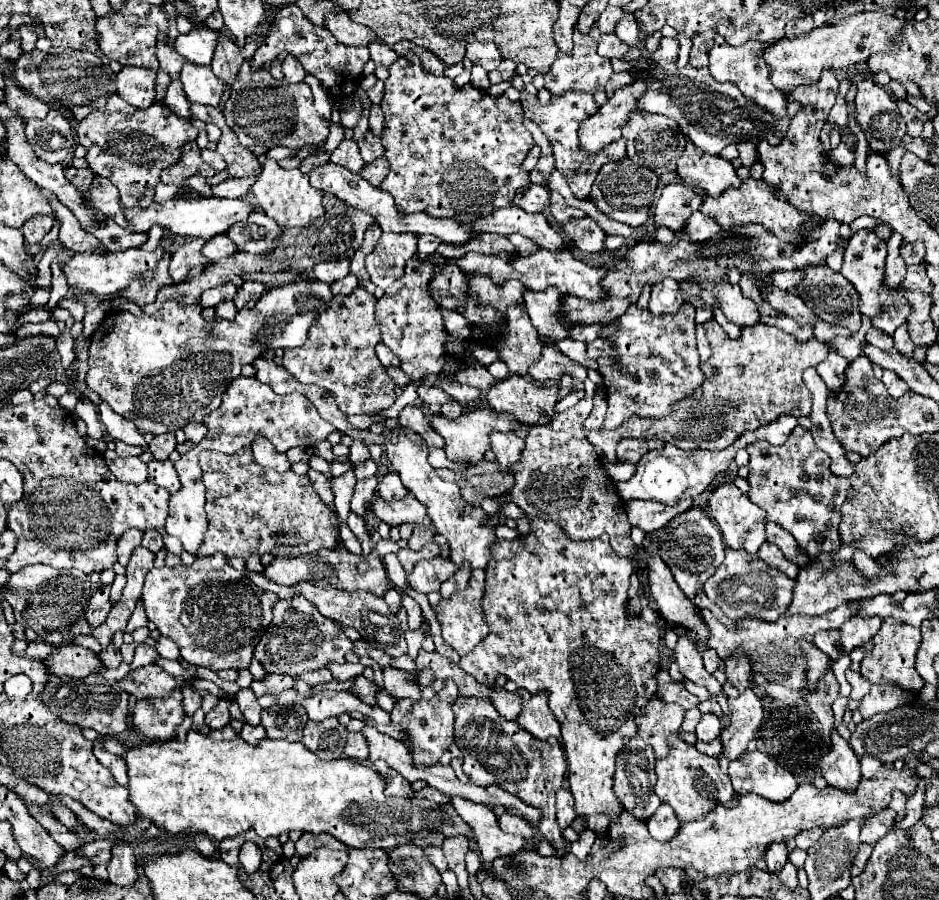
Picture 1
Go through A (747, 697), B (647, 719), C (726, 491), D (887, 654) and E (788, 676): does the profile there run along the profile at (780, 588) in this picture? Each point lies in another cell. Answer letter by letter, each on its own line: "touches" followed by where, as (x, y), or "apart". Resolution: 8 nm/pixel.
A: apart
B: apart
C: touches (744, 550)
D: apart
E: touches (761, 618)

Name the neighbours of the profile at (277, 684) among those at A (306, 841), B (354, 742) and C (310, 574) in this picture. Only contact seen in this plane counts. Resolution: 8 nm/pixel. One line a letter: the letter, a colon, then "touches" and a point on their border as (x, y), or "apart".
A: apart
B: apart
C: apart

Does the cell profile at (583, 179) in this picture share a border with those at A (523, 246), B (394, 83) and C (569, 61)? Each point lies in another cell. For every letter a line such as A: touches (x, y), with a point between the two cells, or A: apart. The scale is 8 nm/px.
A: apart
B: touches (522, 109)
C: touches (572, 91)

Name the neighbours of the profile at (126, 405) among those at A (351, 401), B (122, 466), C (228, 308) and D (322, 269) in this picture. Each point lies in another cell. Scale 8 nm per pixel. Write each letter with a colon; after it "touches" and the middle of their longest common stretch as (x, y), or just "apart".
A: touches (311, 325)
B: apart
C: touches (227, 319)
D: touches (320, 280)

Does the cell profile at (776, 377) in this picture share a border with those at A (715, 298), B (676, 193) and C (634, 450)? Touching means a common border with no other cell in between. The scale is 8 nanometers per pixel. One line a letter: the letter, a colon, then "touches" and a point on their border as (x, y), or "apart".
A: touches (750, 324)
B: apart
C: touches (629, 437)

